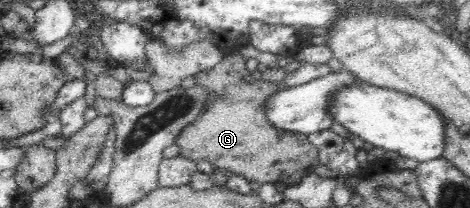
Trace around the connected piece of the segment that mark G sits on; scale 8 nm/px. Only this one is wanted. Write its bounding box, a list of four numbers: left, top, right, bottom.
[174,52,320,187]

